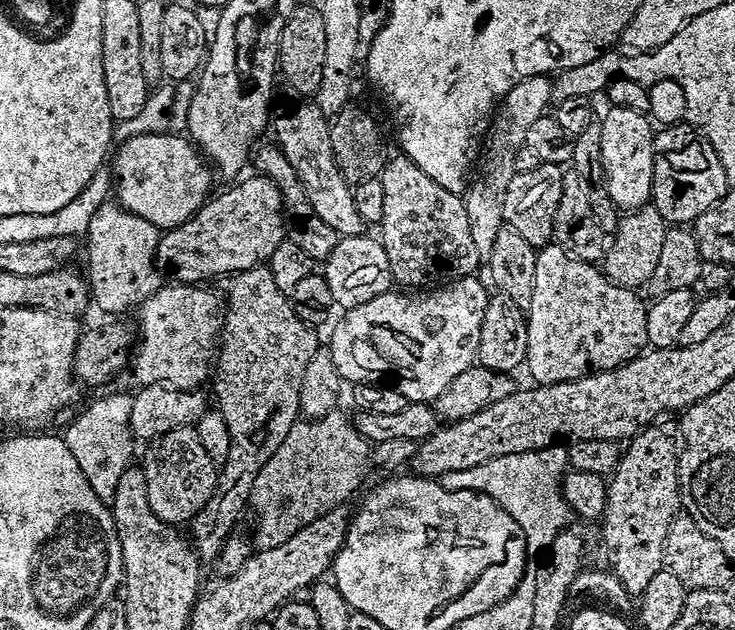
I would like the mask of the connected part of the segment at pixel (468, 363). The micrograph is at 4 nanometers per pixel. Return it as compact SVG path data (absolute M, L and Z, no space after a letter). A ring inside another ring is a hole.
M475 275L461 276L443 286L423 291L422 296L407 296L407 291L391 290L345 311L330 337L334 362L341 379L355 385L387 383L395 387L409 403L434 402L458 375L477 363L482 320L490 292L484 289L482 281L476 279Z

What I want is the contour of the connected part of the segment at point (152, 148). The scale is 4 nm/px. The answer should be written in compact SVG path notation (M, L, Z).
M152 134L147 139L144 148L133 150L120 172L118 200L125 209L148 219L158 229L172 229L190 219L205 204L205 196L196 196L192 184L184 184L184 164L192 164L192 160L201 160L202 156L197 145L180 134Z

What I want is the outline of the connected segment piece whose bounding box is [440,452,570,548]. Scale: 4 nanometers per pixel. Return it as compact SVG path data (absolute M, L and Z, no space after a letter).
M518 452L496 457L478 466L445 472L441 475L440 483L446 489L486 493L525 531L525 541L529 545L542 544L546 548L569 523L570 509L564 500L559 474L559 470L557 472L555 466L547 462L543 453L532 460L532 453Z

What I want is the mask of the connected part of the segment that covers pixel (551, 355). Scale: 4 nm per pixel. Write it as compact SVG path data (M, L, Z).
M549 242L536 253L534 290L528 295L526 369L537 385L562 384L614 369L639 356L648 344L648 309L635 291L608 278L600 268Z

